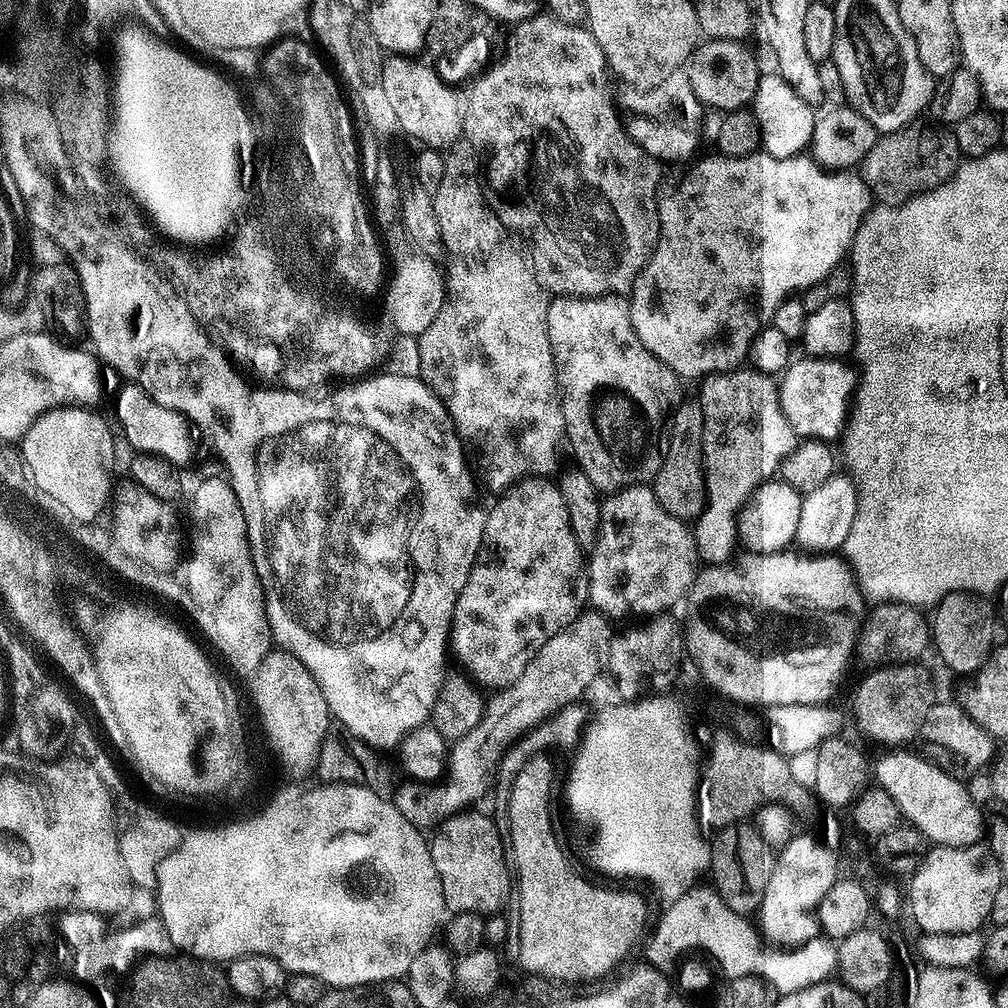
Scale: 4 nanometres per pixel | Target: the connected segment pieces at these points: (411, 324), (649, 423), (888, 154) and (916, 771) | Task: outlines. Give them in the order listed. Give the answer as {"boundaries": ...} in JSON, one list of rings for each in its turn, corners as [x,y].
{"boundaries":[[[[396,245],[392,260],[390,256],[390,275],[382,294],[384,316],[396,330],[395,333],[418,338],[434,322],[444,305],[446,280],[433,257],[406,246]]],[[[620,294],[587,298],[556,296],[548,305],[548,333],[550,334],[552,357],[556,363],[556,380],[560,383],[560,401],[564,411],[564,434],[570,448],[572,444],[572,452],[576,455],[577,462],[580,463],[577,464],[579,471],[584,472],[586,478],[590,478],[590,482],[594,482],[597,490],[603,490],[608,494],[615,492],[617,488],[629,488],[631,484],[647,485],[655,480],[662,459],[662,433],[665,431],[670,413],[681,399],[680,384],[682,385],[682,380],[681,377],[674,374],[674,370],[670,370],[670,366],[666,366],[654,354],[650,354],[650,350],[646,350],[646,346],[642,346],[642,338],[638,338],[632,325],[628,300]]],[[[913,122],[907,128],[883,133],[874,142],[874,150],[870,150],[859,165],[859,175],[881,205],[899,206],[923,192],[933,192],[940,184],[947,183],[962,163],[958,142],[951,131],[920,123]]],[[[888,750],[885,756],[880,756],[876,760],[876,770],[874,766],[875,783],[894,800],[898,806],[901,817],[913,828],[918,829],[933,845],[954,846],[955,848],[965,848],[977,843],[986,832],[986,816],[983,816],[981,805],[975,804],[970,798],[965,781],[951,776],[936,763],[935,759],[927,755],[919,756],[916,752],[904,752],[908,750]]]]}

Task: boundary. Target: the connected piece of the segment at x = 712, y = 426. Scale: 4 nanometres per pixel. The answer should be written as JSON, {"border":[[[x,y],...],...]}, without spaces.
{"border":[[[741,366],[731,372],[718,372],[703,377],[698,399],[704,415],[702,454],[705,469],[712,468],[772,468],[779,466],[798,443],[780,405],[777,381],[751,366]]]}

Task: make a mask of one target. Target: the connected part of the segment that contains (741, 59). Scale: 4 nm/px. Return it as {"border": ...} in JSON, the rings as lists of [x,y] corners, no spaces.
{"border":[[[705,39],[697,47],[686,65],[688,84],[692,92],[708,108],[720,108],[721,113],[734,112],[751,105],[752,95],[762,75],[752,52],[739,40]]]}

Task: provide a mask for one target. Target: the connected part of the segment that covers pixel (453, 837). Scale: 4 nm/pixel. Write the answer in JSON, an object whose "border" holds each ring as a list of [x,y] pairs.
{"border":[[[476,810],[457,812],[448,820],[443,820],[431,833],[430,847],[434,870],[438,870],[438,878],[442,882],[444,907],[449,913],[478,912],[481,914],[499,913],[508,900],[508,891],[514,888],[514,876],[510,871],[510,860],[506,855],[506,840],[502,828],[488,816],[483,816]]]}

